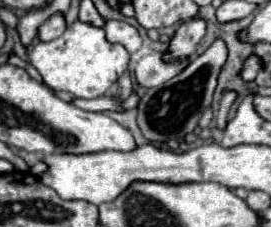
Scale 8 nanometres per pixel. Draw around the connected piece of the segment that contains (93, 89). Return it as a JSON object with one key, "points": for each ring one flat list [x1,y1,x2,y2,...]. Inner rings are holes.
{"points":[[84,21,68,25,68,29,54,41,36,43,30,51,30,63,38,69,44,83,54,91,68,91,74,97,94,99,104,95,104,91,118,81,118,77,128,69,130,53,106,39,102,27,94,27]]}

